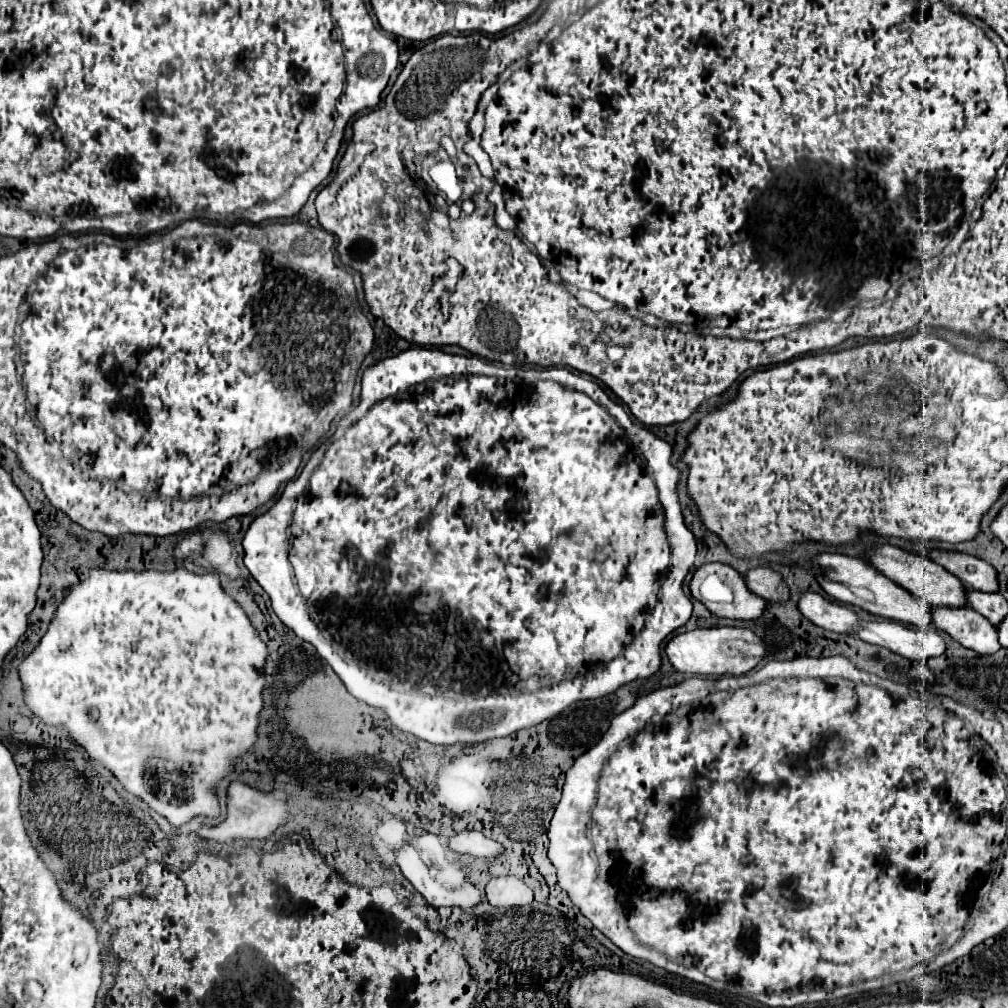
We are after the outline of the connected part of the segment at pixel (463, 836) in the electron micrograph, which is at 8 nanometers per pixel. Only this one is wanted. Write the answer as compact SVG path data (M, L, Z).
M459 832L451 840L451 848L457 852L467 852L467 854L473 854L477 858L487 858L487 860L497 858L499 854L505 852L505 848L499 842L487 838L481 832Z

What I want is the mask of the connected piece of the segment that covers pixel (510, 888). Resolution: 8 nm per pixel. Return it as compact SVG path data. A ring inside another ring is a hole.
M511 875L492 877L485 887L485 893L492 906L505 910L525 907L534 901L533 891L523 881Z

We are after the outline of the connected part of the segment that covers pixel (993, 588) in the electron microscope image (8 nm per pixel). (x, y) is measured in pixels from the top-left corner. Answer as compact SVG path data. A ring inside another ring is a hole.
M933 550L929 552L929 556L937 564L945 566L945 570L949 570L951 574L957 574L959 580L963 580L969 588L981 592L999 592L997 570L985 560L969 554L945 552L945 550Z

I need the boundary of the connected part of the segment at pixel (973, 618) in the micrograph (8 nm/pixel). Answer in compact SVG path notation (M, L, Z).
M933 608L933 626L979 656L1001 648L995 626L973 608Z

